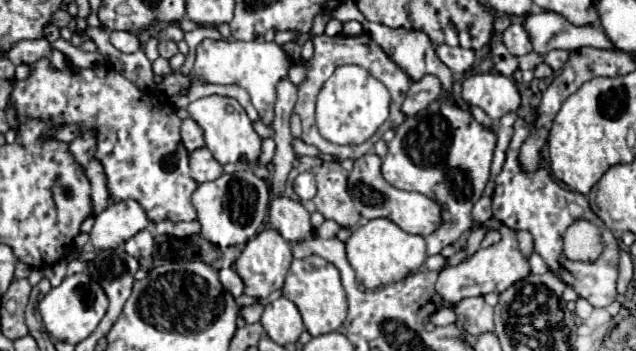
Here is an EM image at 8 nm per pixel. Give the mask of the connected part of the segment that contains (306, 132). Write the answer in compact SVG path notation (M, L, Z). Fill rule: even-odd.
M364 31L356 37L348 37L344 33L338 33L334 37L328 37L326 33L322 35L312 35L312 43L314 43L314 57L304 65L306 67L306 79L302 81L302 85L298 87L298 101L296 101L296 107L294 107L294 113L300 115L302 119L302 139L308 143L308 145L314 145L320 153L326 153L326 155L332 155L332 157L338 157L340 161L344 159L358 159L362 155L366 155L368 151L372 151L374 144L380 138L380 135L390 129L390 127L398 127L402 121L404 121L404 115L400 115L400 103L404 101L404 95L410 87L410 79L408 75L404 75L404 71L400 71L400 67L396 67L396 63L392 63L392 59L388 59L388 55L384 55L382 47L378 43L372 41L372 37ZM340 65L358 65L358 67L364 67L374 79L378 79L380 83L386 85L386 89L390 91L390 117L388 121L380 127L380 131L375 134L373 140L366 141L360 145L334 145L334 143L328 143L320 133L318 133L318 127L314 123L314 107L316 107L316 97L318 97L318 91L320 87L324 85L324 81L334 73L336 67Z

